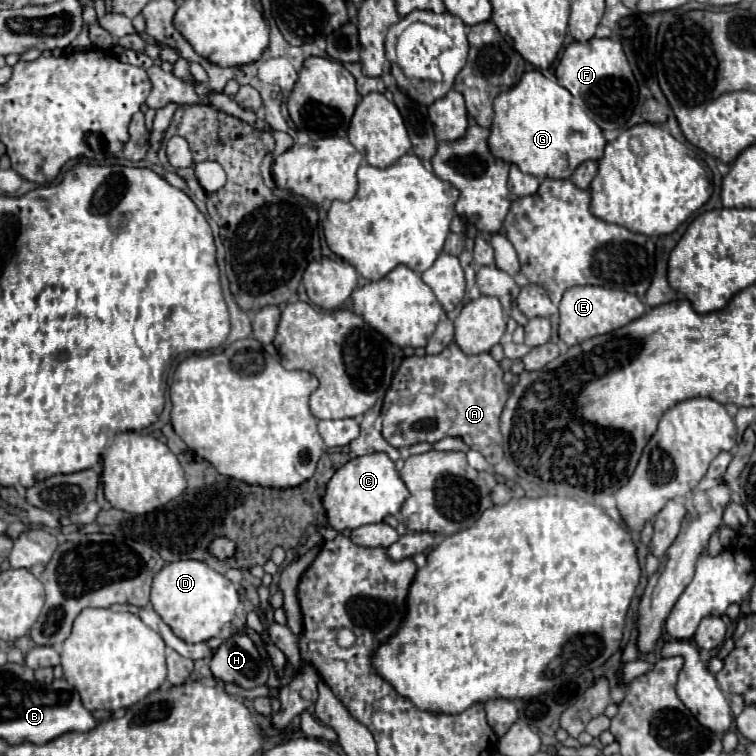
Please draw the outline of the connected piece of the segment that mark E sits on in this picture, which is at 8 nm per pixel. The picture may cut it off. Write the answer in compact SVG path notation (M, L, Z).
M582 285L582 287L570 287L562 301L560 301L560 339L572 347L580 345L582 341L588 341L590 337L610 333L614 329L620 329L628 325L630 321L642 317L646 313L646 305L632 293L620 291L620 289L606 289L606 287L594 287L594 285Z

